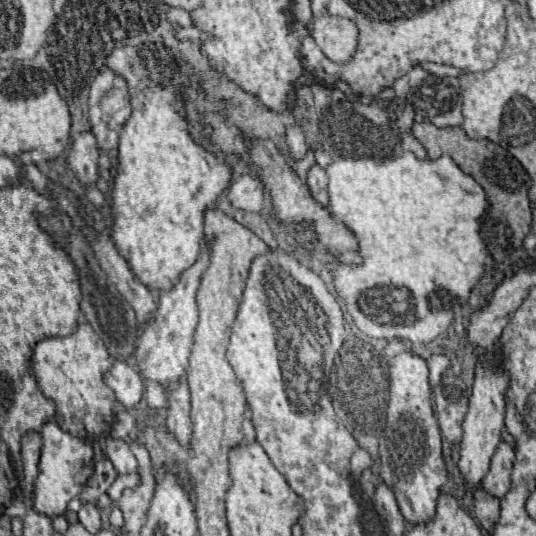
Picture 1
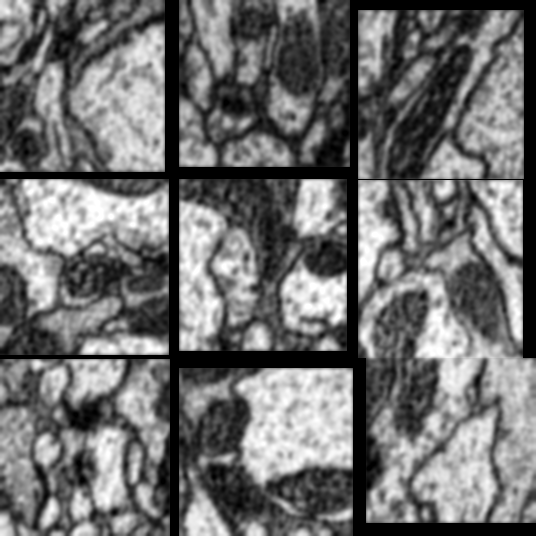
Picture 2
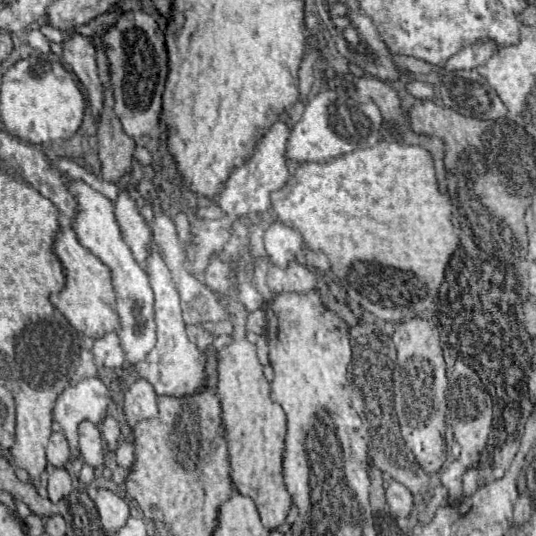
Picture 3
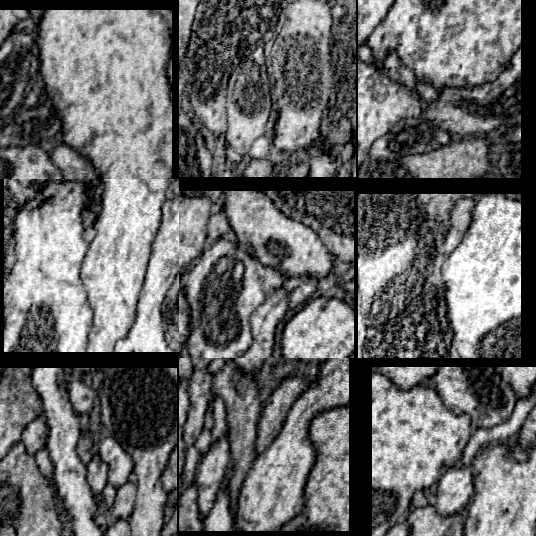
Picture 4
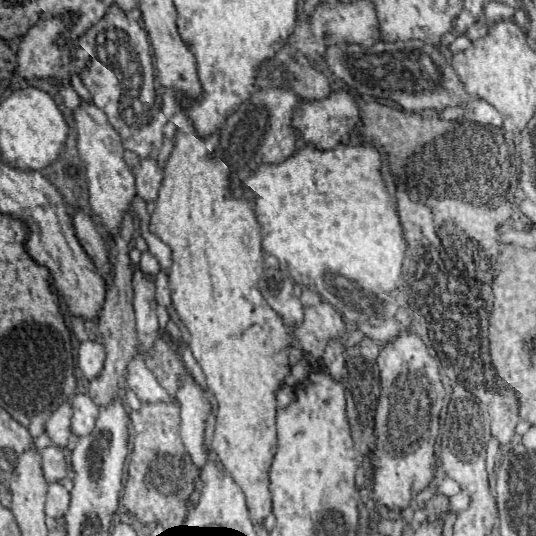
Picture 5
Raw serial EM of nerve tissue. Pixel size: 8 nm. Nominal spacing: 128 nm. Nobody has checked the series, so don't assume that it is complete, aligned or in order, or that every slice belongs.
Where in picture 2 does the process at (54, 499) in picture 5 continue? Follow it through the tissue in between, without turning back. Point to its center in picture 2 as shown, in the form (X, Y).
(122, 523)

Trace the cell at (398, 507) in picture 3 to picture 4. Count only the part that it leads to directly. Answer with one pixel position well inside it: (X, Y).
(321, 167)

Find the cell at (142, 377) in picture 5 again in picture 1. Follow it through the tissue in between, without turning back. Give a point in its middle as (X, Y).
(125, 462)

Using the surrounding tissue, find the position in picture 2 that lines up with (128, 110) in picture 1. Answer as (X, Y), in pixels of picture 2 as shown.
(217, 282)

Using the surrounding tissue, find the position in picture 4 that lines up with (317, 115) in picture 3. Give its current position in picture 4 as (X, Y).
(39, 166)

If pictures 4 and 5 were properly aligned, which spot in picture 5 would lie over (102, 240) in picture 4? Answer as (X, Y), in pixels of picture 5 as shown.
(258, 400)

